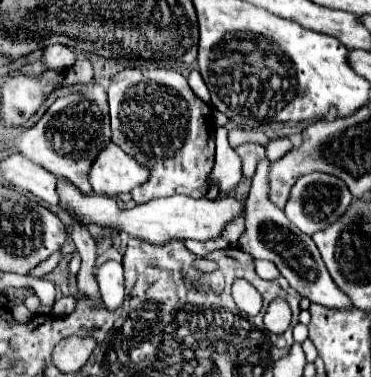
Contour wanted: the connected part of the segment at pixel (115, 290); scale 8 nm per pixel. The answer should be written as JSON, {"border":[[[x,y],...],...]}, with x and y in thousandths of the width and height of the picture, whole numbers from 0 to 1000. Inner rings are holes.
{"border":[[[283,692],[272,708],[261,708],[256,724],[267,777],[288,820],[315,820],[337,793],[337,756],[332,756],[332,703],[321,692]]]}

